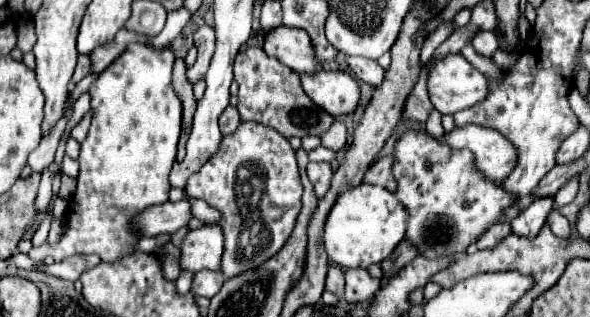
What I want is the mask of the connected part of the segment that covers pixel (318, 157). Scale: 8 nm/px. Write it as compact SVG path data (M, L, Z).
M319 145L313 151L309 151L309 159L311 161L333 161L335 159L335 151L323 149L323 145Z

